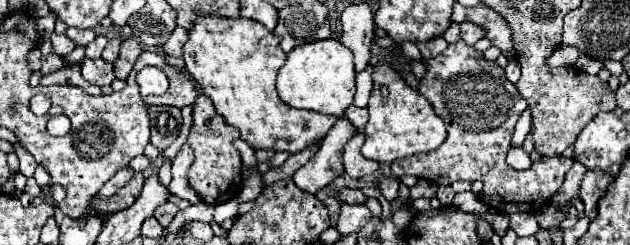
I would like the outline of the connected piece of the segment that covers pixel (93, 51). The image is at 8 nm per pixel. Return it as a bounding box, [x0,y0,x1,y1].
[87,35,107,59]

